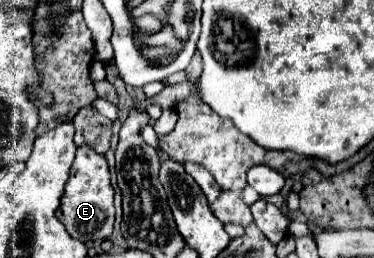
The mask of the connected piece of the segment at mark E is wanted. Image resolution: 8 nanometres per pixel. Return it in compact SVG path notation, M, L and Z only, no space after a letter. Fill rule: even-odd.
M79 146L75 162L71 166L71 176L65 184L65 194L61 206L57 208L57 218L65 224L67 232L81 242L109 240L113 234L115 208L113 208L113 186L109 176L109 166L105 156L97 154L93 148Z

